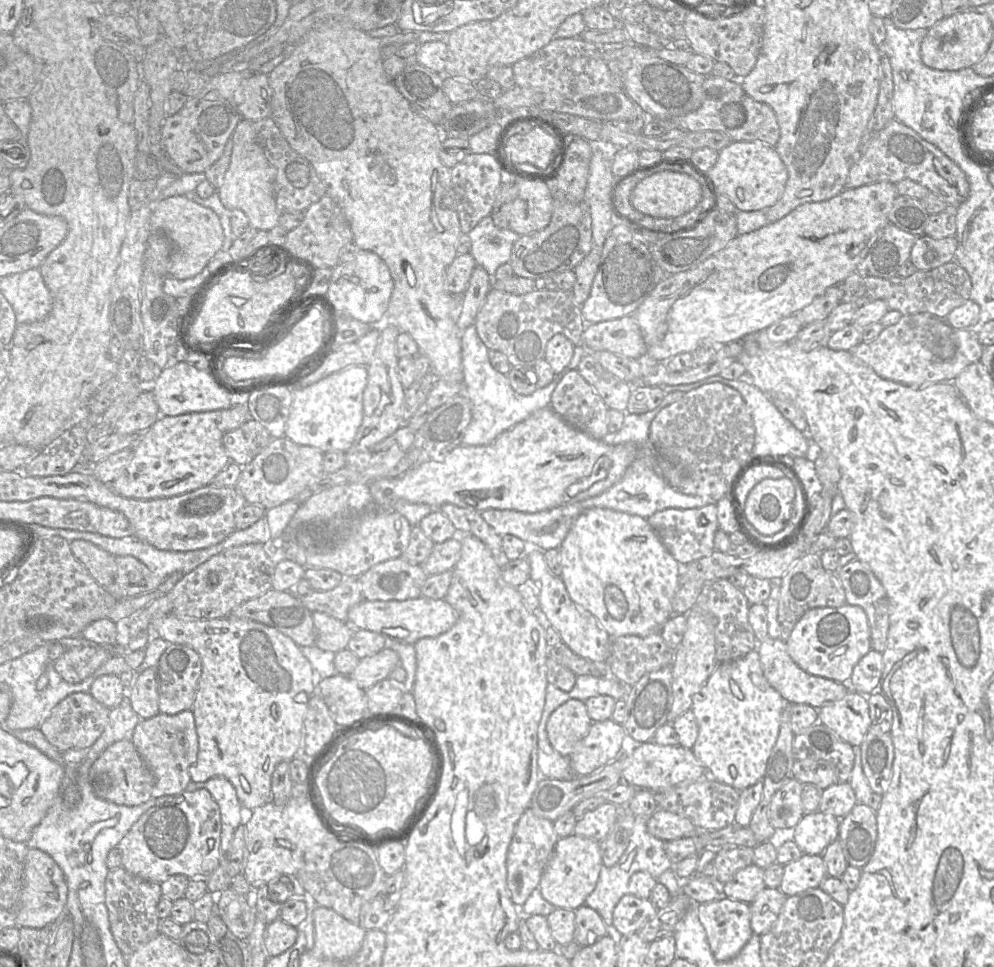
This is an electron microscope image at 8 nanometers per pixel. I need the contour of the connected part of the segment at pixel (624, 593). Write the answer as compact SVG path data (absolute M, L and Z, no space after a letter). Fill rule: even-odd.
M589 508L577 517L564 541L561 543L559 550L562 564L561 578L571 599L591 612L611 638L625 635L646 636L653 632L660 632L665 622L674 615L672 599L676 592L678 579L682 572L682 566L667 551L646 518L609 508Z

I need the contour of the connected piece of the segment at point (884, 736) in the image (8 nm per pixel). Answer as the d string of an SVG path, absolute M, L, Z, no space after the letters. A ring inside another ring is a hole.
M870 727L859 746L861 765L873 792L882 796L892 774L894 745L890 732L874 732Z

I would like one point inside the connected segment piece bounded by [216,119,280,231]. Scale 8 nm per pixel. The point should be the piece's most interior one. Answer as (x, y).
(249, 184)

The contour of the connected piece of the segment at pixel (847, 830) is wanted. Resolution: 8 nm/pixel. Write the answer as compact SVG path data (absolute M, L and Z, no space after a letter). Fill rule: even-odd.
M857 802L839 821L838 841L848 865L862 869L872 856L876 839L876 812Z

